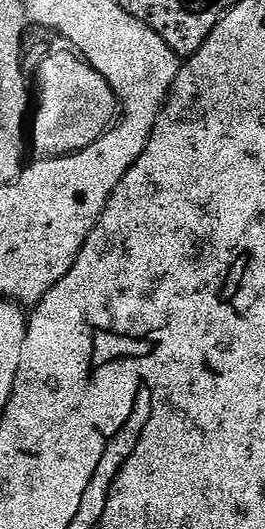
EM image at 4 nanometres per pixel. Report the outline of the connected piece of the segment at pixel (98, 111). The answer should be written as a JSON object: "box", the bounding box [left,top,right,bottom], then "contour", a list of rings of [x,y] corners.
{"box":[29,51,117,158],"contour":[[[66,51],[51,52],[39,64],[39,92],[37,88],[37,103],[29,124],[29,144],[43,158],[71,156],[93,146],[117,116],[117,94],[107,79],[78,52]]]}

